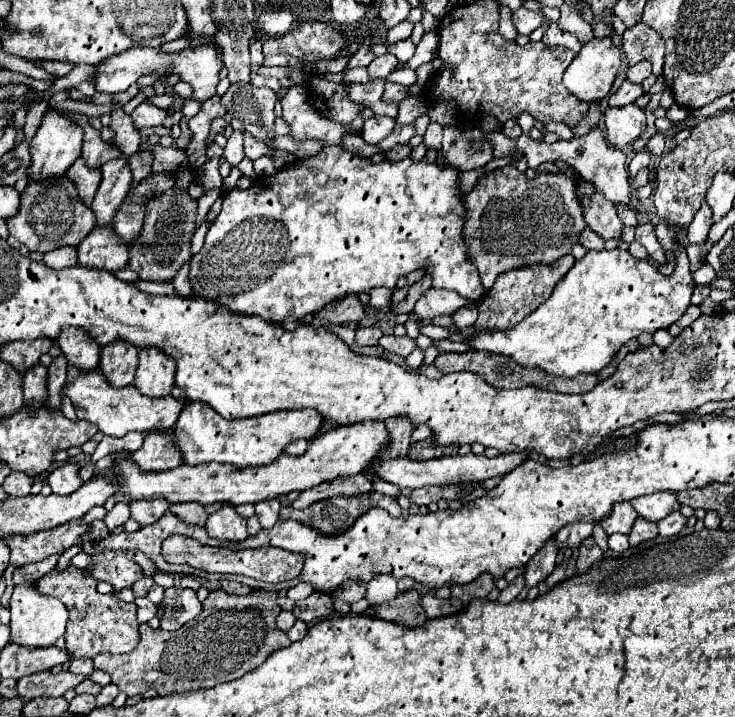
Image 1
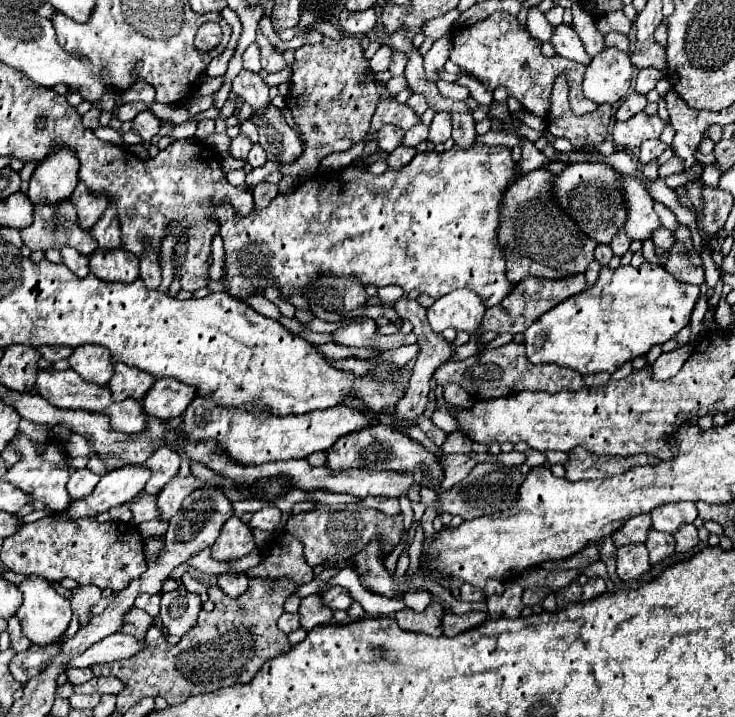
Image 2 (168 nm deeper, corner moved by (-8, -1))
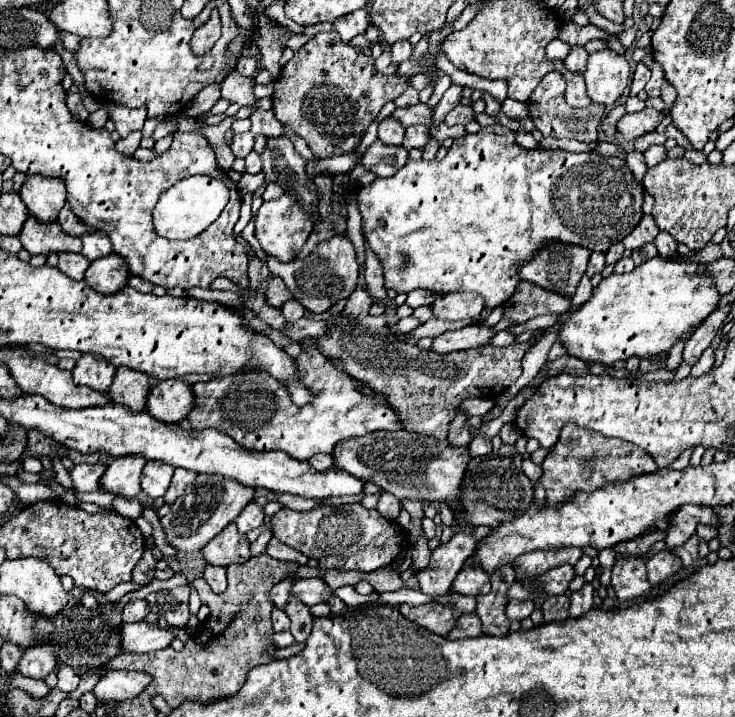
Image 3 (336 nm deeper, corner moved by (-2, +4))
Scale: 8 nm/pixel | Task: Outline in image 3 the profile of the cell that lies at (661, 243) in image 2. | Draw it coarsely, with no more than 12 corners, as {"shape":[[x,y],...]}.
{"shape":[[659,233],[655,245],[663,257],[677,255],[677,241]]}

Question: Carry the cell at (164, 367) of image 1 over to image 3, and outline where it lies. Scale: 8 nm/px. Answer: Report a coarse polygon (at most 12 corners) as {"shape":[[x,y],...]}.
{"shape":[[159,381],[147,397],[157,421],[177,425],[195,407],[193,389]]}

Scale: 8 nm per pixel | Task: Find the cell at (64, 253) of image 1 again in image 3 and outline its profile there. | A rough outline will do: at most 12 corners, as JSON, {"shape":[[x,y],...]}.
{"shape":[[59,253],[57,265],[67,277],[81,281],[89,261],[81,253]]}

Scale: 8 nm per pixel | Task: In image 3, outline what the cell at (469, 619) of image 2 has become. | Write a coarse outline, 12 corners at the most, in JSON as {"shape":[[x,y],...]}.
{"shape":[[461,615],[447,635],[465,639],[481,635],[481,619]]}

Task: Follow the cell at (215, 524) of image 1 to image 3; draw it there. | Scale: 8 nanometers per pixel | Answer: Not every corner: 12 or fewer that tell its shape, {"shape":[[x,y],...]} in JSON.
{"shape":[[227,525],[203,547],[207,565],[251,559],[247,537]]}

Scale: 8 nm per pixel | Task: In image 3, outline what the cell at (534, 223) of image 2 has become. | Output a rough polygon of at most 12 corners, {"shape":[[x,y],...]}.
{"shape":[[547,245],[519,277],[571,297],[591,251]]}

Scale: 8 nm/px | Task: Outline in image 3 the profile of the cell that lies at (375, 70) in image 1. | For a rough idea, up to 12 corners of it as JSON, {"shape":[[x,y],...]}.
{"shape":[[397,41],[391,47],[395,63],[411,57],[411,43]]}

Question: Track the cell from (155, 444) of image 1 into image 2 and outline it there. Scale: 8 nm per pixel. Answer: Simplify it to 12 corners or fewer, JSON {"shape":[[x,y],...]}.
{"shape":[[161,446],[143,462],[145,492],[159,494],[179,470],[179,454]]}

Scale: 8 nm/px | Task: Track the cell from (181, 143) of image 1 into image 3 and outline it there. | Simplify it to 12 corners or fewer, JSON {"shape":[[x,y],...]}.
{"shape":[[251,131],[235,133],[231,151],[245,159],[255,145]]}

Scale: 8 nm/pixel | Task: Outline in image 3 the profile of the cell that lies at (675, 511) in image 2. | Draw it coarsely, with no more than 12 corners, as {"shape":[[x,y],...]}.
{"shape":[[683,505],[669,525],[667,549],[681,547],[697,525],[719,527],[709,507]]}

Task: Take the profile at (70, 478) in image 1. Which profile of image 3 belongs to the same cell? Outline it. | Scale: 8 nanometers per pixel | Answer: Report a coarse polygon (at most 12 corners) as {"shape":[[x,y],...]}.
{"shape":[[105,461],[75,465],[75,491],[99,491]]}

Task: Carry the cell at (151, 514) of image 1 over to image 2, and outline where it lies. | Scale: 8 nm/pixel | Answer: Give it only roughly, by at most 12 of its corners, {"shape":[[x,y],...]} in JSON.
{"shape":[[193,476],[171,480],[157,494],[161,520],[171,520],[181,502],[201,488]]}

